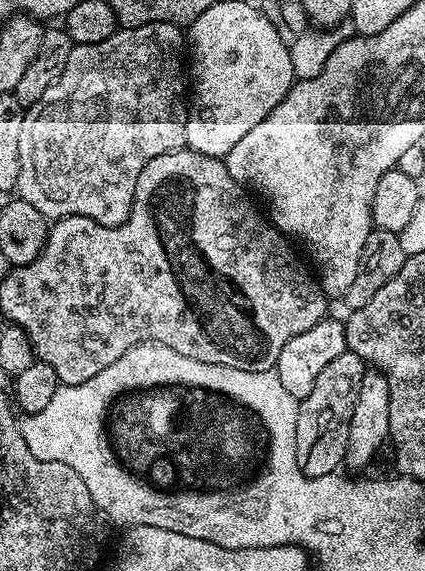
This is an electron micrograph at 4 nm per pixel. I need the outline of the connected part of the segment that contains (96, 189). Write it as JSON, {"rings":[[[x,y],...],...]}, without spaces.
{"rings":[[[150,22],[137,28],[116,29],[109,40],[101,40],[101,44],[72,45],[71,55],[65,64],[65,72],[49,89],[45,96],[37,100],[37,104],[26,107],[21,120],[21,176],[17,187],[18,197],[24,198],[37,212],[41,212],[49,220],[68,218],[69,216],[85,216],[98,226],[119,226],[129,216],[133,208],[133,196],[137,188],[137,176],[141,176],[141,168],[162,154],[174,150],[182,150],[187,145],[185,124],[187,123],[188,103],[185,101],[185,34],[182,29],[168,22]]]}

